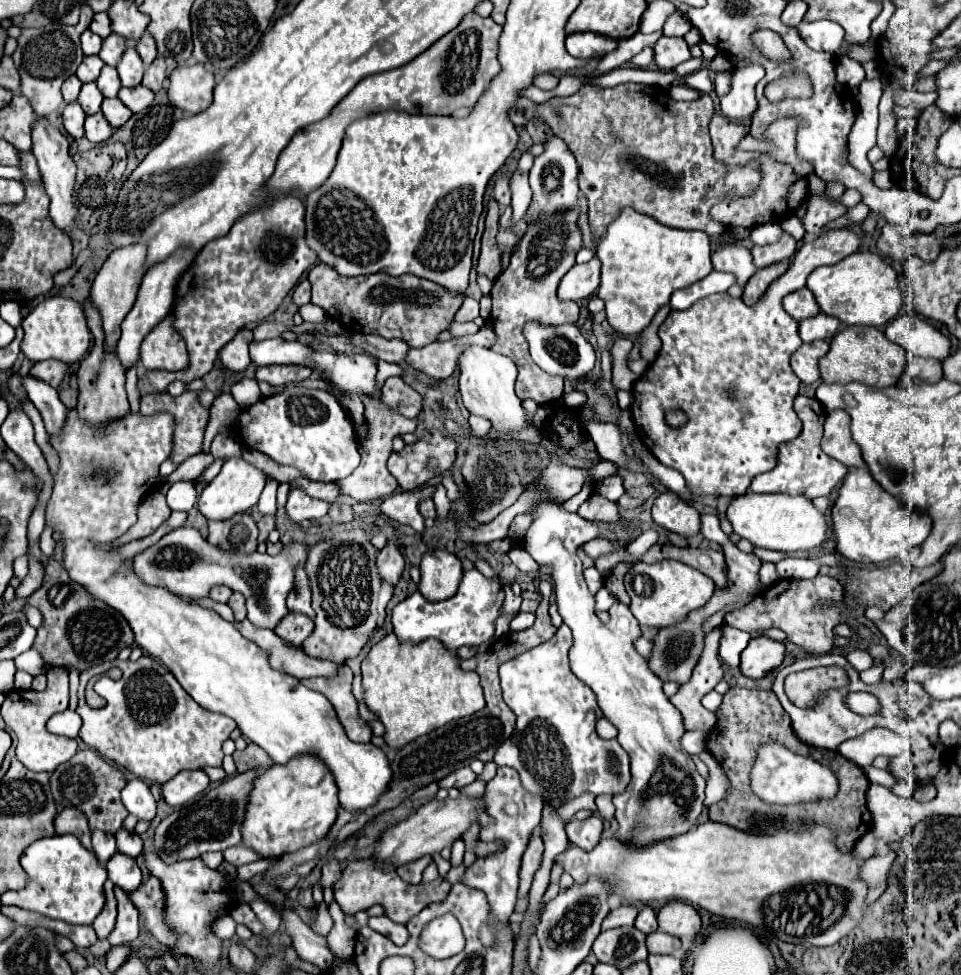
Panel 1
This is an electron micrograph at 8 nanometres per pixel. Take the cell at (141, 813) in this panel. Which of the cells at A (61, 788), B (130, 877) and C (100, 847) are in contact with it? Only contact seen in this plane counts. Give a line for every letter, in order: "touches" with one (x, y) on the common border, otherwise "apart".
A: touches (121, 798)
B: apart
C: apart

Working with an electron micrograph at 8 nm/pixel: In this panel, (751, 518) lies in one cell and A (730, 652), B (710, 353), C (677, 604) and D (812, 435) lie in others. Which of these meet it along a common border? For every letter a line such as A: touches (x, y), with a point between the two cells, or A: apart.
A: apart
B: touches (740, 495)
C: apart
D: touches (781, 492)

